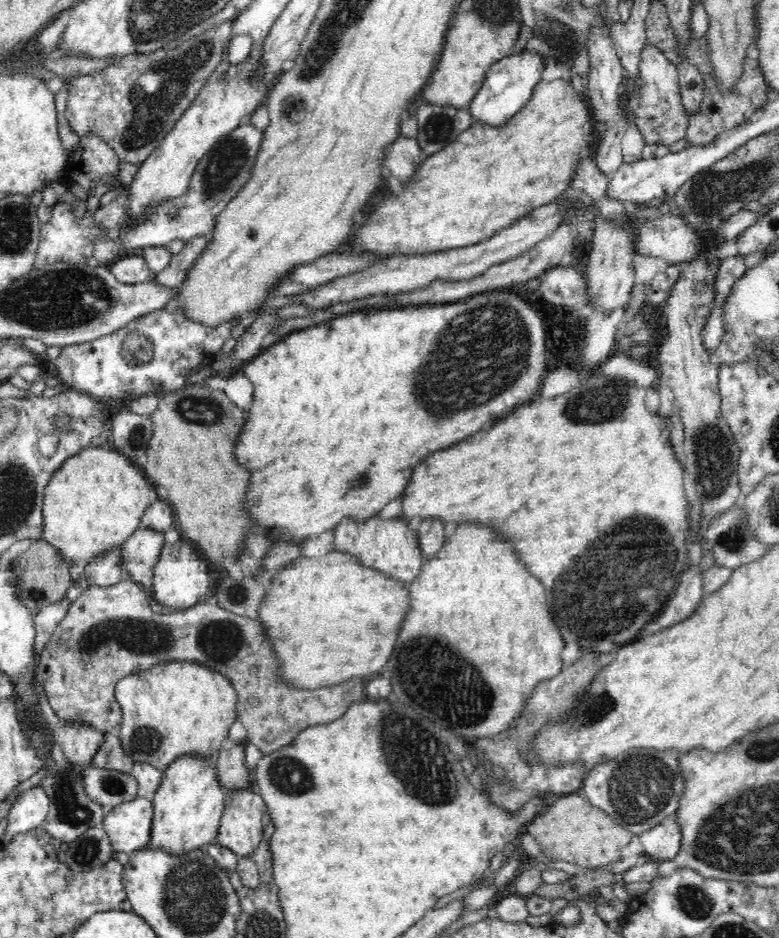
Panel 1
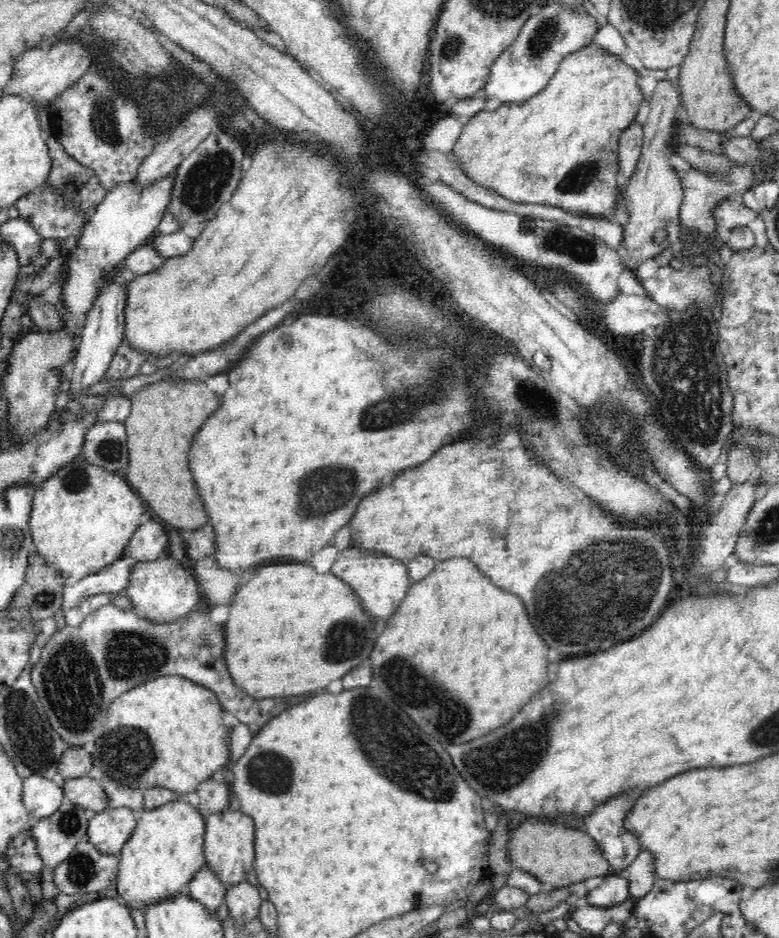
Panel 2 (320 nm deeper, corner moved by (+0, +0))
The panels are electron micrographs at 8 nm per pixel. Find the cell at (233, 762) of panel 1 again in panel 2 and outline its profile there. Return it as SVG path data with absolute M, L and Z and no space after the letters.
M210 777L197 786L196 792L199 796L200 813L204 818L212 811L221 811L230 806L230 796L232 796L231 783L228 780L216 782Z

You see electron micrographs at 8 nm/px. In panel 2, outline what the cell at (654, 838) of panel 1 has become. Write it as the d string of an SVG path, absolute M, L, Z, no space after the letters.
M641 849L634 862L627 866L626 871L630 879L630 894L637 902L645 894L648 894L657 879L656 874L656 855L650 850Z

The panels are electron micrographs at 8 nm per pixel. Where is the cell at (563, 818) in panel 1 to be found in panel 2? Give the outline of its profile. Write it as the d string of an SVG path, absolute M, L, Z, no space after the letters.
M532 818L520 824L520 828L513 832L507 844L512 866L538 877L547 888L568 886L588 878L610 874L608 859L604 857L598 841L584 830L560 824L558 819Z

